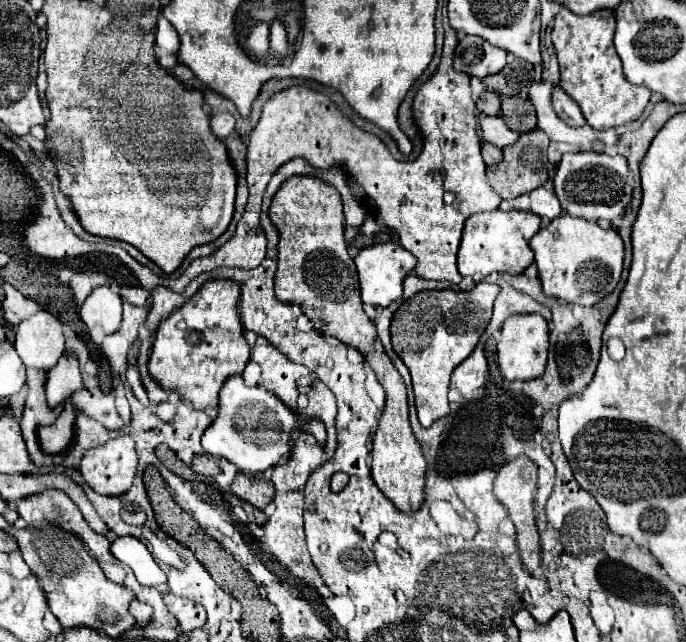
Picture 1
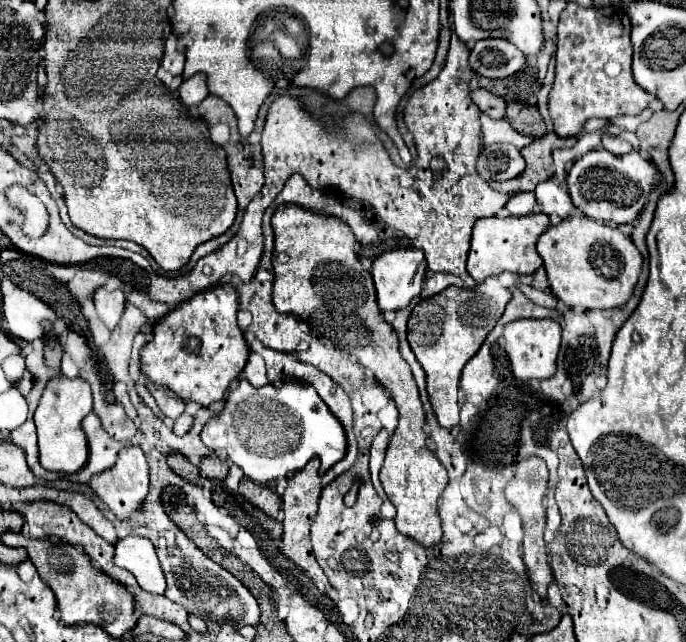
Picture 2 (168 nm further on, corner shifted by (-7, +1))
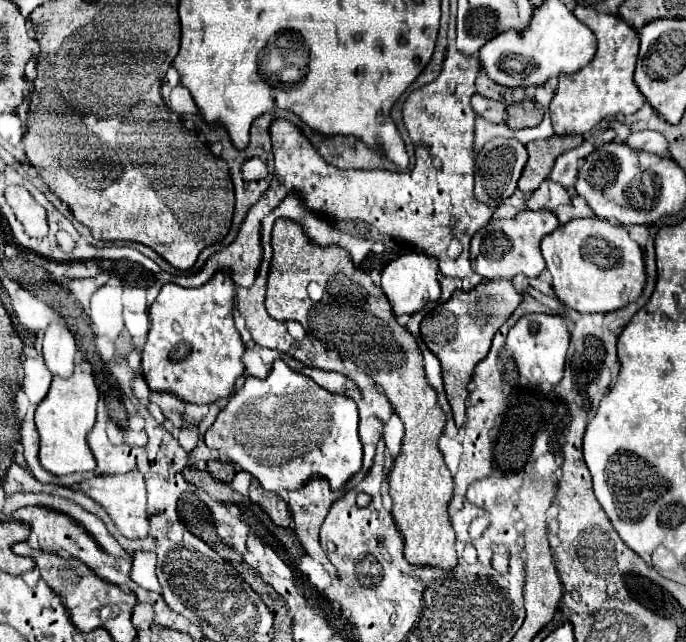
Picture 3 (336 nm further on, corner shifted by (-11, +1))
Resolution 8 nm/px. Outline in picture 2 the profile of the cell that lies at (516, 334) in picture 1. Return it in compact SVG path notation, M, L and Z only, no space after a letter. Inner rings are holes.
M515 320L503 330L505 352L511 362L511 372L517 380L545 380L555 374L557 354L561 346L561 326L557 320Z

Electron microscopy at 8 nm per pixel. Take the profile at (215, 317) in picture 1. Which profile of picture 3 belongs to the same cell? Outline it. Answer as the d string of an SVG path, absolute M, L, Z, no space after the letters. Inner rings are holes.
M227 270L215 272L215 276L199 288L181 288L177 284L165 284L157 300L149 306L151 328L141 352L143 354L141 372L149 388L157 392L171 392L179 396L183 402L193 404L213 404L221 398L227 398L233 392L235 382L245 372L241 360L245 344L241 342L241 336L235 328L233 312L235 312L235 284Z

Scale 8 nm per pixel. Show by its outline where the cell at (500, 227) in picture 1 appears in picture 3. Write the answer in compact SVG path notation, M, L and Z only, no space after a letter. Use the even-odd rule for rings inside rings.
M523 210L515 218L499 218L491 220L485 228L481 228L471 240L471 266L483 278L513 278L517 274L525 274L535 278L543 272L545 260L541 256L539 244L543 236L553 232L559 226L557 216L547 210Z

